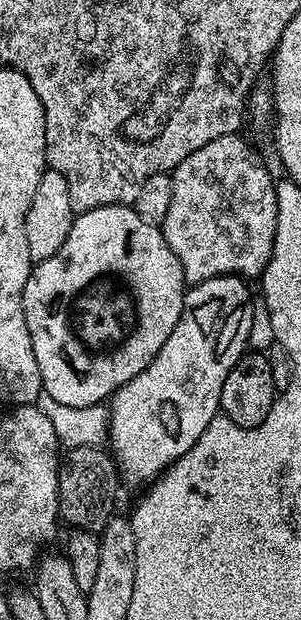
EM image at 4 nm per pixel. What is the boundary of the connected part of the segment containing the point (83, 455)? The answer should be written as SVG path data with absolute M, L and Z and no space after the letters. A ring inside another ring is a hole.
M86 444L70 449L62 457L57 482L62 523L71 524L67 526L75 530L98 533L116 511L115 491L119 484L121 485L121 476L115 467L115 461L102 447Z

